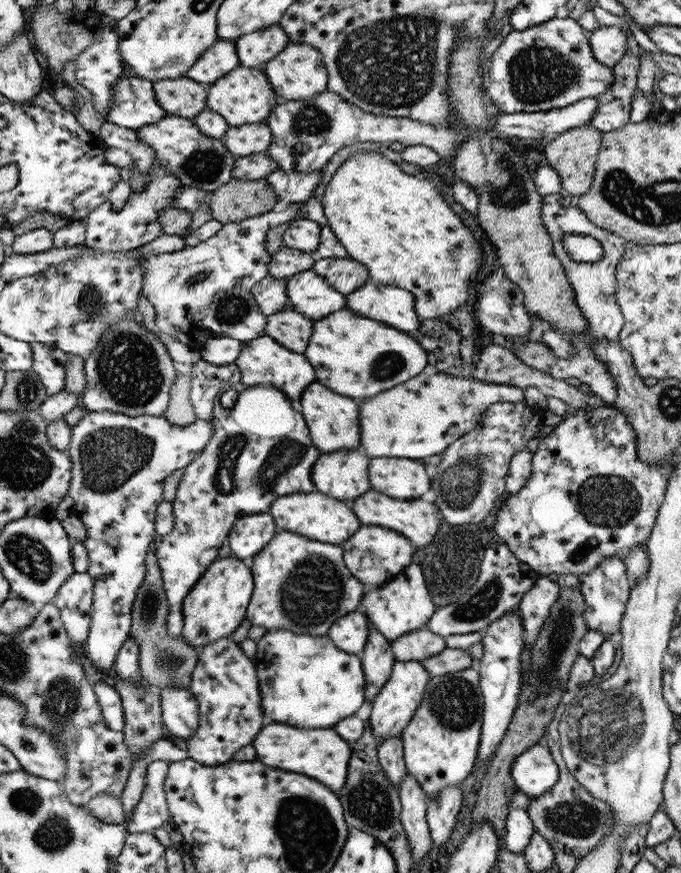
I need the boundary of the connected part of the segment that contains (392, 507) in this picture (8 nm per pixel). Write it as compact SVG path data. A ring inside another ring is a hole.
M370 492L364 494L362 498L356 498L352 502L354 510L358 510L358 518L362 518L362 522L372 524L372 526L386 526L390 530L398 531L400 534L406 534L406 538L414 538L412 542L418 542L418 546L426 546L428 542L432 542L432 538L436 536L436 530L440 526L440 520L436 516L436 508L432 504L423 500L394 500L388 498L384 494L378 492Z

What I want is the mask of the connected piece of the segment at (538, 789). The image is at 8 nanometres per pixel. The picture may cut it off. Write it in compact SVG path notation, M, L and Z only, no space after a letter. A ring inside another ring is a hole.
M542 742L513 760L510 776L517 790L533 798L548 792L558 782L559 768Z

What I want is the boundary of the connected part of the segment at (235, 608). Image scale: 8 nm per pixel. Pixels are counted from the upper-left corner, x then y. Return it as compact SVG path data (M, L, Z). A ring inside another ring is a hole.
M230 555L219 558L218 562L214 562L214 566L209 567L210 574L206 574L202 582L197 582L198 586L193 586L194 594L190 594L190 598L185 598L186 630L181 633L181 638L198 650L219 638L231 636L238 625L247 618L254 590L253 573L249 562Z

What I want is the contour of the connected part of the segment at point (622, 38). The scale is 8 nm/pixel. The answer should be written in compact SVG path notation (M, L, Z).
M600 26L591 32L590 42L594 56L612 68L628 50L628 36L622 27Z

